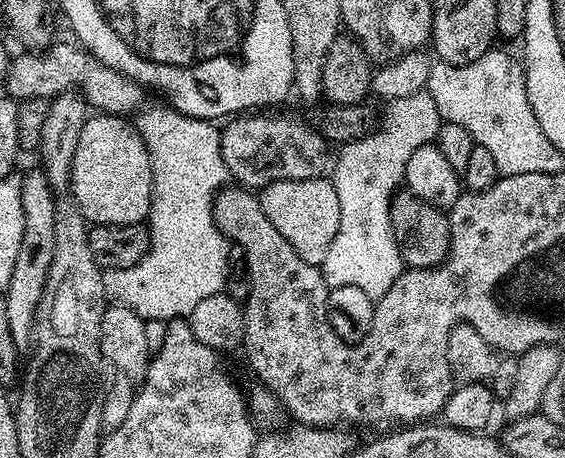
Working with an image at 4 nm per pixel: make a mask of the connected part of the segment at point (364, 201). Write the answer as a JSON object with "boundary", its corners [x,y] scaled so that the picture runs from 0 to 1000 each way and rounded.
{"boundary":[[[758,197],[727,212],[687,218],[680,234],[681,245],[676,251],[673,245],[671,275],[665,282],[641,303],[618,306],[598,328],[604,330],[598,338],[595,332],[593,354],[586,365],[586,397],[593,421],[600,421],[600,509],[593,509],[593,526],[586,526],[586,544],[566,581],[577,629],[628,622],[628,631],[642,631],[642,640],[650,640],[650,648],[662,657],[676,653],[685,631],[699,622],[710,594],[719,590],[696,507],[696,430],[712,406],[727,334],[735,334],[735,325],[749,317],[766,312],[784,266],[784,253],[777,238],[770,238],[770,221],[759,210]]]}

